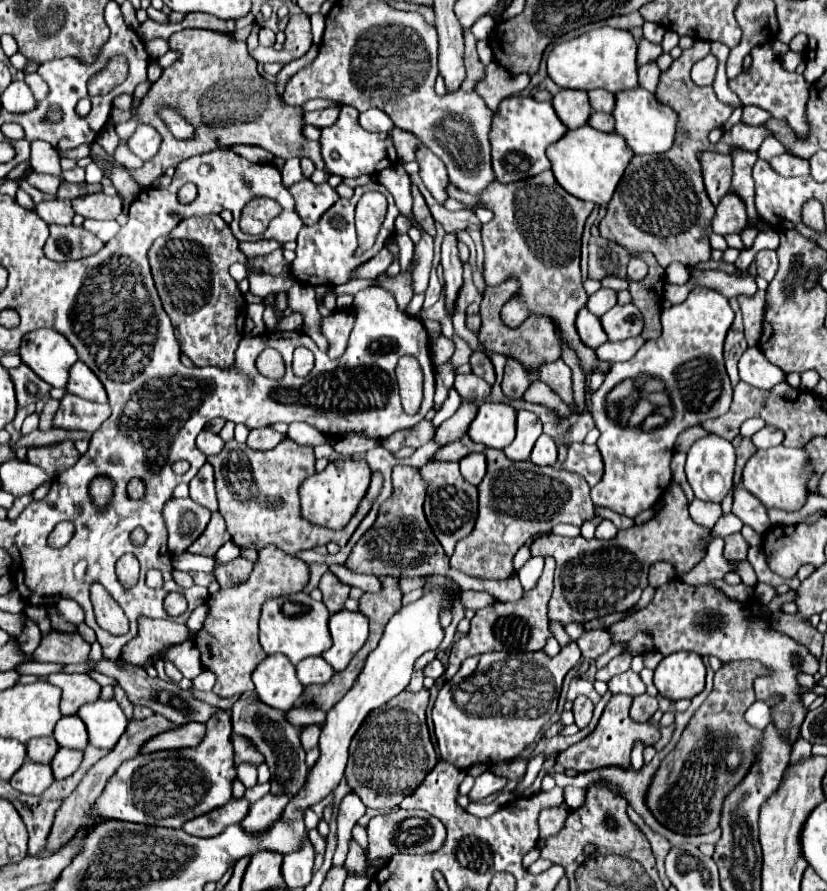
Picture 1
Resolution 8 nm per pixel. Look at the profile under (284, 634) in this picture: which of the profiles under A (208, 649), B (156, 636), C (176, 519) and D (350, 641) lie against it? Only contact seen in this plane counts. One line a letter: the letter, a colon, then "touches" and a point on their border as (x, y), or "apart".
A: touches (260, 614)
B: apart
C: apart
D: touches (330, 636)

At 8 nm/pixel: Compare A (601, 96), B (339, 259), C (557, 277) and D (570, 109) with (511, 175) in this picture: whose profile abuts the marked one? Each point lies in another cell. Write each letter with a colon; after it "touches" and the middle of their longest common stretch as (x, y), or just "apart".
A: apart
B: apart
C: touches (521, 179)
D: touches (557, 116)

